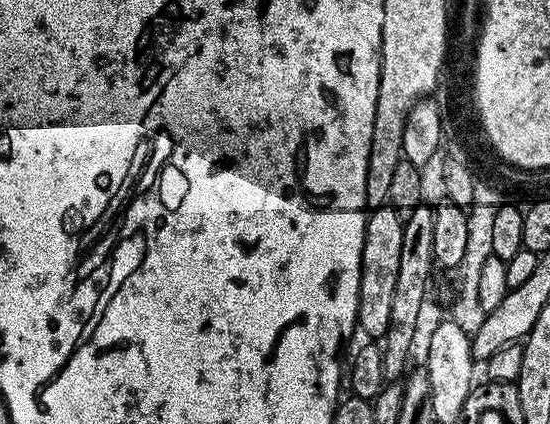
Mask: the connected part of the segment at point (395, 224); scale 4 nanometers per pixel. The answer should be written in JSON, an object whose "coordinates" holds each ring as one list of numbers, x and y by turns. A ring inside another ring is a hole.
{"coordinates":[[389,204,370,210,366,216,356,326,357,329,362,329,370,340,385,338,388,324,392,320,392,295,396,293,396,279,400,273,400,248,404,241,403,221,403,215]]}

